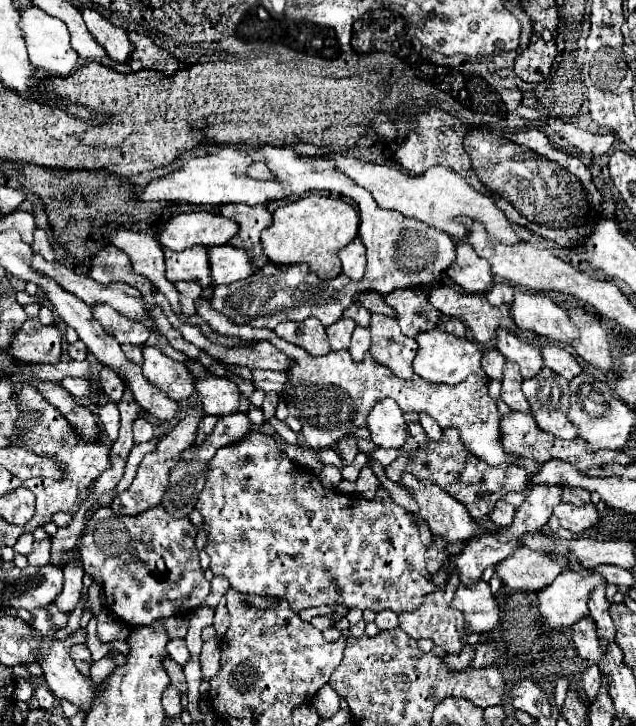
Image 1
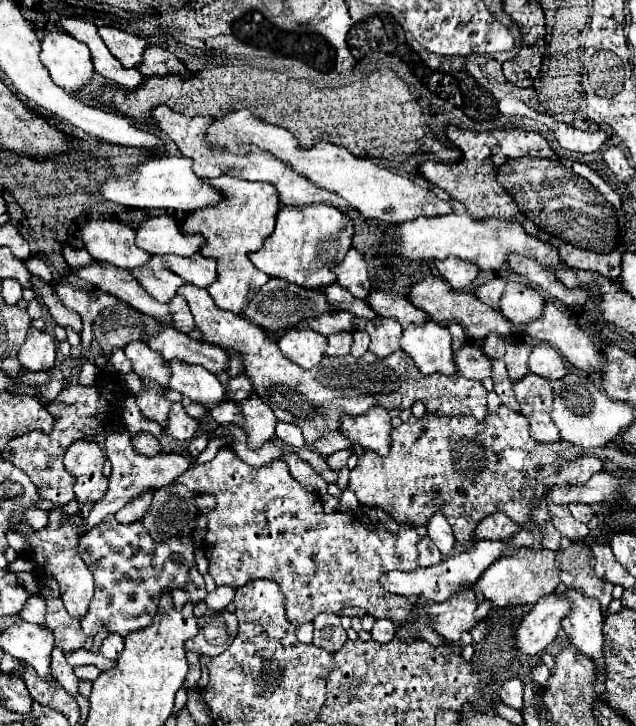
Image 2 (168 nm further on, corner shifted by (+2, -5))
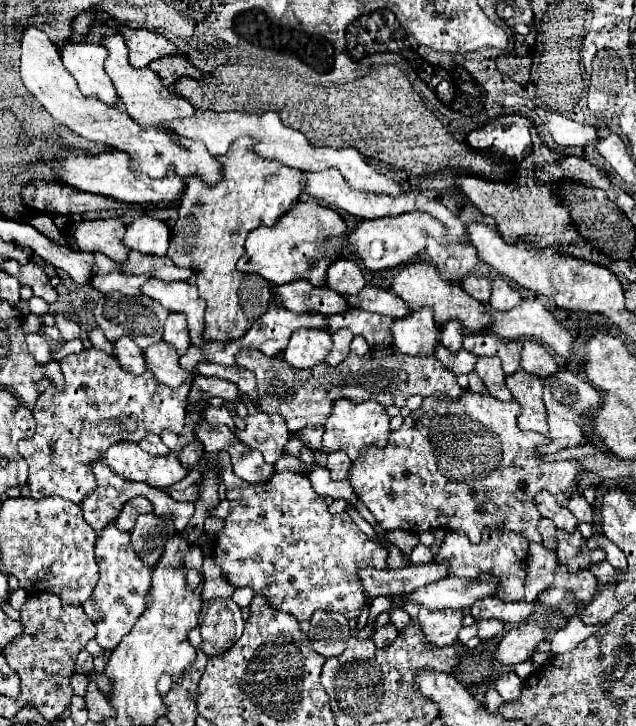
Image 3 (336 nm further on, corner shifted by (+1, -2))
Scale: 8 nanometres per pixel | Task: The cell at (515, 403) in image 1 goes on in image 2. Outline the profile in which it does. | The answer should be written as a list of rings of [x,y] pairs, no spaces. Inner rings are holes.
[[[493,361],[493,377],[491,379],[495,383],[495,393],[499,395],[503,405],[513,409],[513,411],[519,411],[519,403],[513,395],[513,381],[509,379],[503,361]]]

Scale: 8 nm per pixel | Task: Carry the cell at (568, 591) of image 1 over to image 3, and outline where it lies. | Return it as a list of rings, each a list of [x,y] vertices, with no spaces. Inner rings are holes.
[[[524,622],[508,632],[494,646],[494,658],[502,666],[514,666],[518,662],[528,660],[528,654],[534,650],[538,642],[546,640],[546,630],[536,622]]]

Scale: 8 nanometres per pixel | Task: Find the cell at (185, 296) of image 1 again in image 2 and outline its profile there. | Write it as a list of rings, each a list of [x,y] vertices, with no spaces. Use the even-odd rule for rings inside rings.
[[[177,293],[169,301],[169,307],[171,307],[171,317],[173,317],[173,327],[187,333],[193,327],[193,319],[191,319],[191,311],[189,311],[187,301],[183,299],[183,295]]]

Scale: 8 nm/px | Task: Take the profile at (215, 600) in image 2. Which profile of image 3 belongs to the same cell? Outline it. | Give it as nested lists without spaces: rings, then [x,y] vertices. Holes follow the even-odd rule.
[[[236,588],[234,594],[232,594],[232,600],[234,600],[240,608],[248,608],[248,606],[252,604],[252,598],[254,598],[252,588]]]

